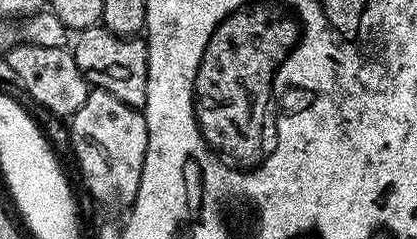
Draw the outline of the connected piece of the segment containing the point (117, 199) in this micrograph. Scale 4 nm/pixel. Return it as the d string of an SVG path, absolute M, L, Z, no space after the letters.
M98 89L88 90L85 105L70 116L71 147L83 174L87 191L103 207L130 208L141 185L141 169L145 165L149 129L142 110L117 101L113 93Z

